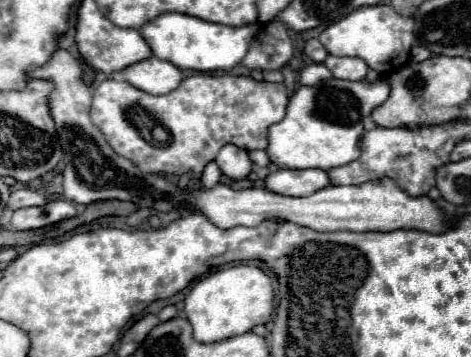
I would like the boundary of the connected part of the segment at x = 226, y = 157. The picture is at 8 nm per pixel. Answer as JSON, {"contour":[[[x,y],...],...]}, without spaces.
{"contour":[[[236,145],[222,147],[214,161],[220,167],[220,171],[230,179],[244,179],[252,171],[252,161],[248,153]]]}

